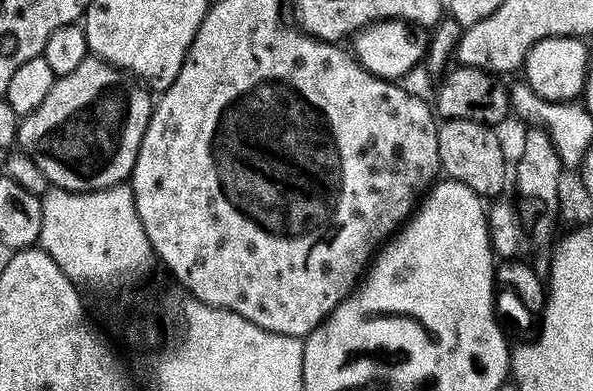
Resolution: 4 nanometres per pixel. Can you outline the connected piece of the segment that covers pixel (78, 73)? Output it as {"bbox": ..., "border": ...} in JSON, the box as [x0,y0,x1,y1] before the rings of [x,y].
{"bbox":[17,57,155,191],"border":[[[90,57],[79,61],[79,66],[71,73],[57,78],[51,85],[51,93],[47,93],[46,99],[39,104],[39,109],[35,109],[20,120],[17,129],[17,147],[25,151],[27,157],[31,157],[35,165],[39,165],[39,169],[43,169],[43,177],[47,177],[50,185],[61,187],[64,191],[102,191],[108,187],[114,187],[117,183],[126,182],[132,176],[135,157],[139,153],[139,145],[143,145],[143,133],[147,133],[147,125],[151,121],[154,106],[155,99],[150,88],[142,85],[134,76],[122,71],[120,67],[113,67],[110,63],[104,63],[102,59]]]}

